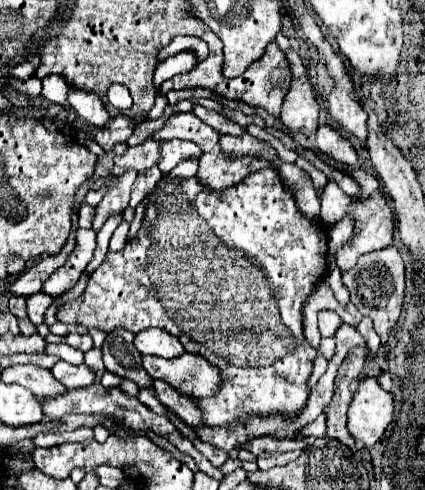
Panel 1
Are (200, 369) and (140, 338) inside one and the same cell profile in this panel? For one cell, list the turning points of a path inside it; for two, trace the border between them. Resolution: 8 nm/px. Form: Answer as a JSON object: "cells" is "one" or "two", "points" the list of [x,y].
{"cells":"two","points":[[142,356],[154,355],[162,358],[174,359],[182,357],[186,352]]}

